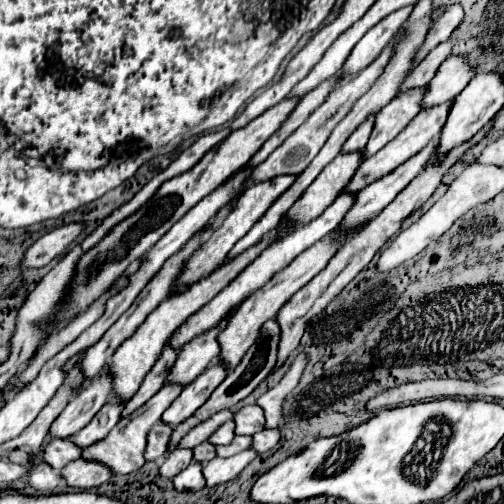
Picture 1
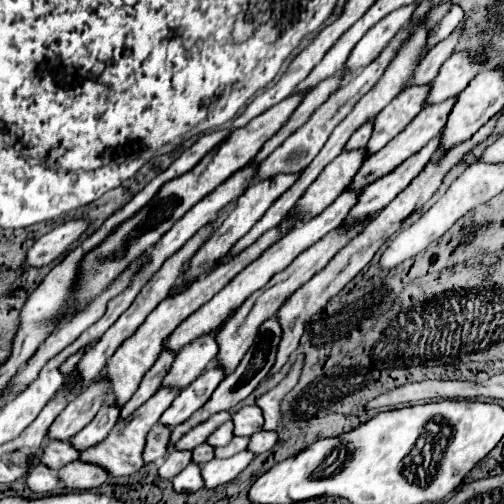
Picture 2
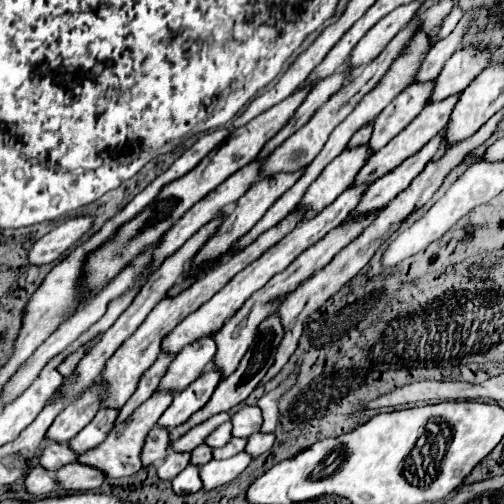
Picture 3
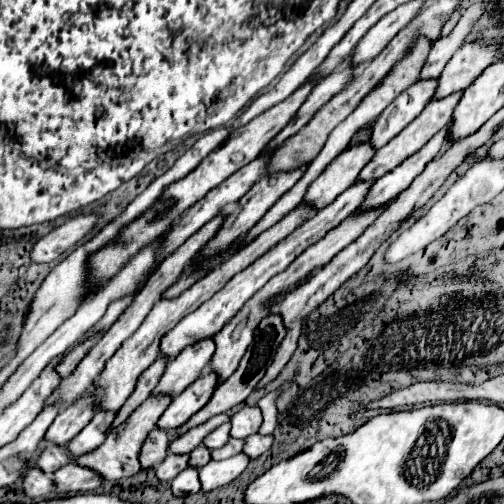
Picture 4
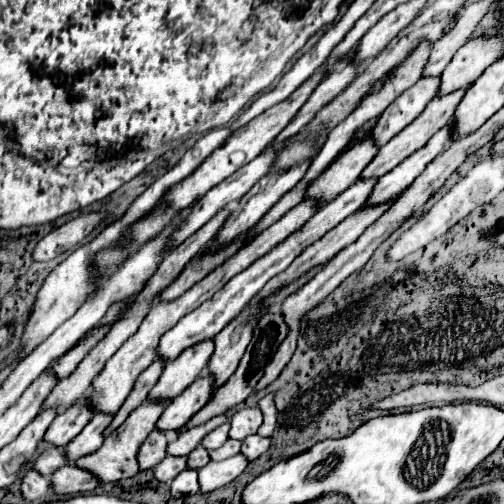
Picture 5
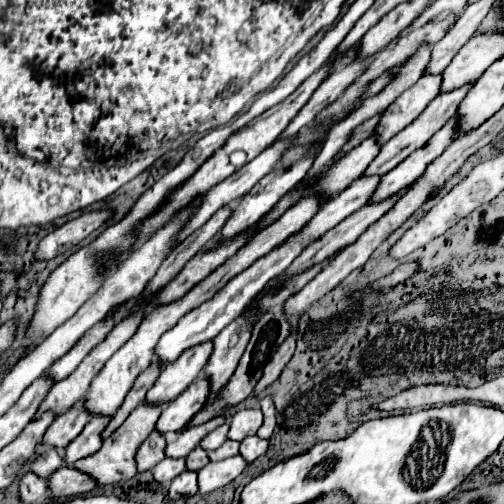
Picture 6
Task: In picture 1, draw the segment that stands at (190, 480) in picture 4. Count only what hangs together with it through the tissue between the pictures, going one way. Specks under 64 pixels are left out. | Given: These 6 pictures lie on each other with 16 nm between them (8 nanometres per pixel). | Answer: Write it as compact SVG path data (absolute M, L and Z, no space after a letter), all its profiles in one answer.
M192 462L188 468L184 468L174 480L176 490L200 490L204 488L204 474L202 474L202 464Z

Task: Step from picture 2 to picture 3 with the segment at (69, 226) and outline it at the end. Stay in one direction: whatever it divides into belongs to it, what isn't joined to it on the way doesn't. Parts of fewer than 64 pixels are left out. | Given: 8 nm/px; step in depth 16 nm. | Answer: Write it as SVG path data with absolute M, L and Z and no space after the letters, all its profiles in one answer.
M72 218L66 220L64 224L56 226L52 232L42 236L28 252L28 264L32 266L42 266L50 264L56 258L60 258L66 250L70 250L82 234L92 226L92 218Z

